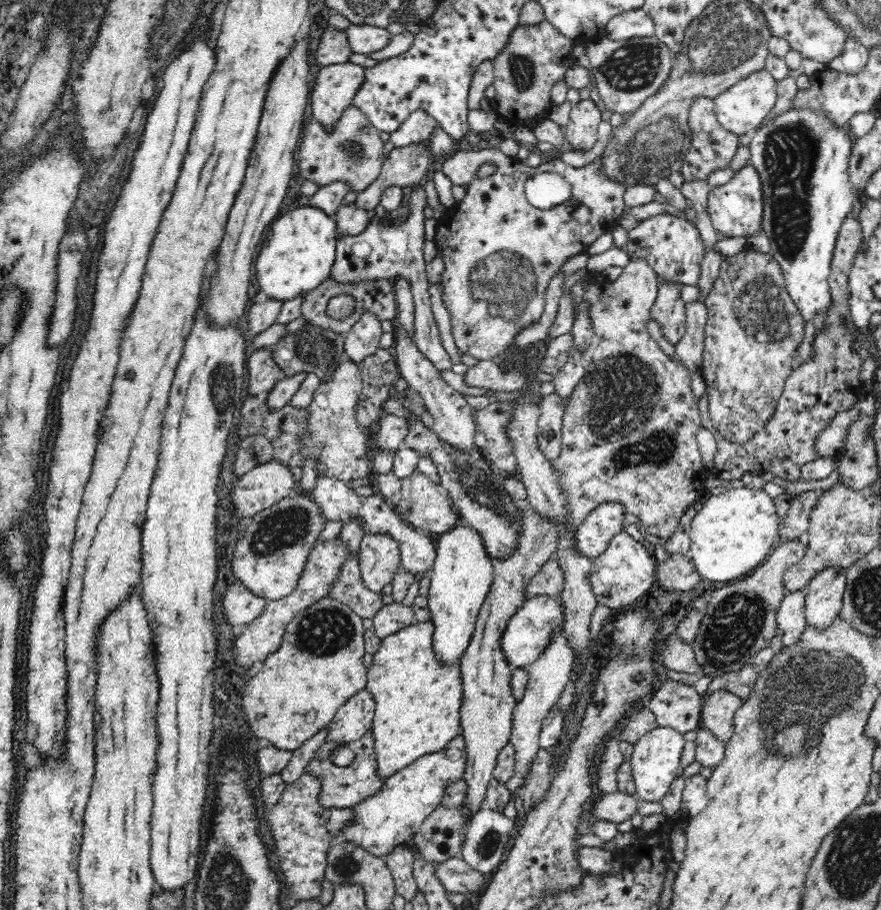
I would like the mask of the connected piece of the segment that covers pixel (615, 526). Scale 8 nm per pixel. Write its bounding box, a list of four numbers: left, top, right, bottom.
[573,502,624,558]

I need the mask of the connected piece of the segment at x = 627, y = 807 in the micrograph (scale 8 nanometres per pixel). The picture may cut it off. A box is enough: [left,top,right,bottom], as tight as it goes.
[591,791,640,823]

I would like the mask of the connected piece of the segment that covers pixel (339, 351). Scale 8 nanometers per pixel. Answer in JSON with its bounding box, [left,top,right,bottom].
[272,324,349,382]

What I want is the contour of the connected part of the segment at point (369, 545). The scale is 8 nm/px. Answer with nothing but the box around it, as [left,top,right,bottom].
[358,533,399,592]

